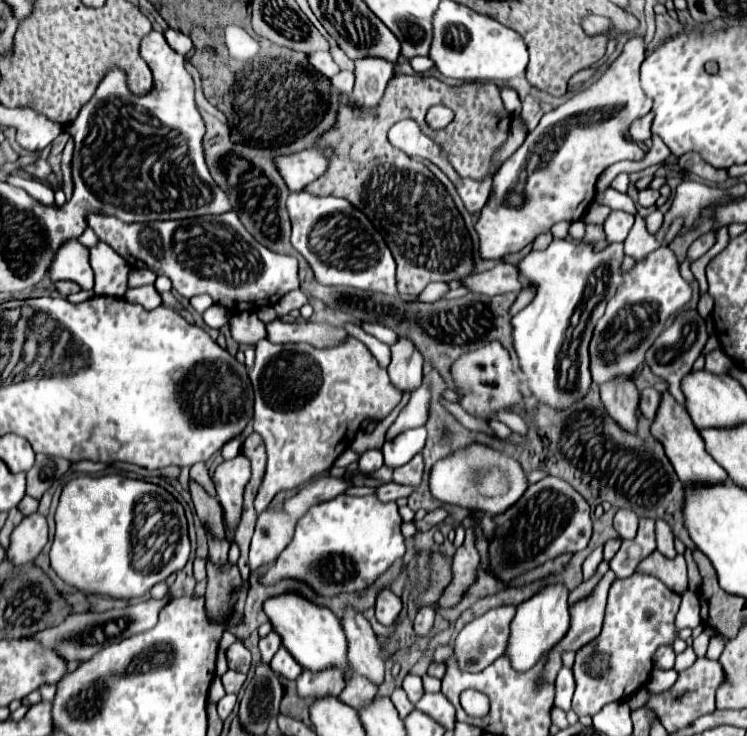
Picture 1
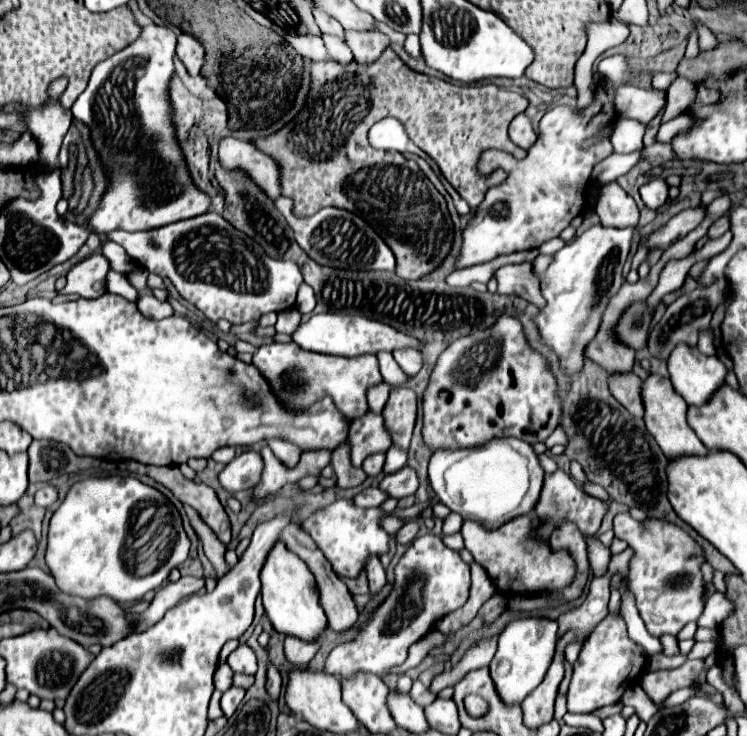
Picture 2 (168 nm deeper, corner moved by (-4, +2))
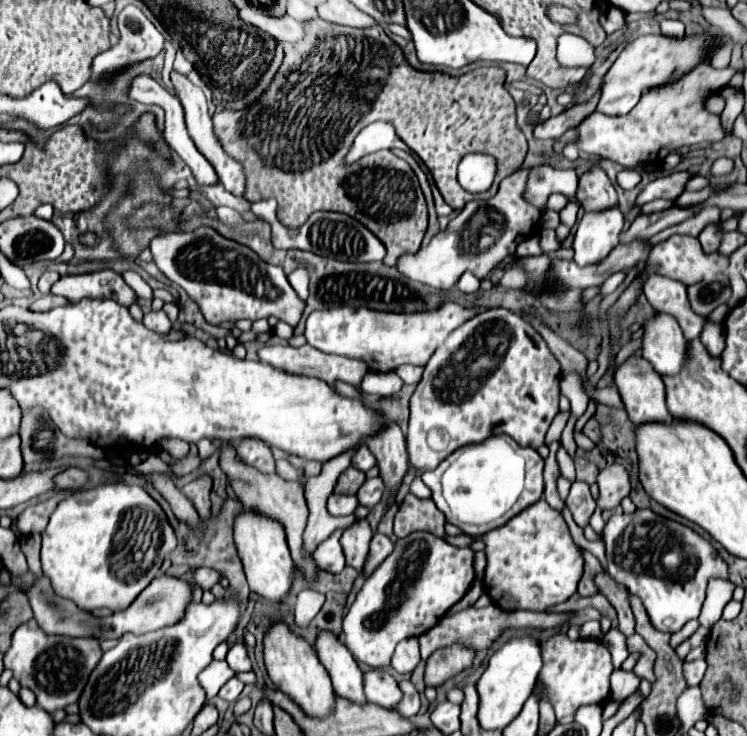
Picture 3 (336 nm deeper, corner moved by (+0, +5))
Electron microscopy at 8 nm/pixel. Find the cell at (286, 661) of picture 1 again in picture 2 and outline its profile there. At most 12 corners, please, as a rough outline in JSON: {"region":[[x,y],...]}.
{"region":[[285,638],[285,658],[295,668],[313,660],[319,644]]}

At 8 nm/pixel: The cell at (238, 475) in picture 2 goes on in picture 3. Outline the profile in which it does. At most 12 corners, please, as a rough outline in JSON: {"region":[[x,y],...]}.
{"region":[[241,439],[237,455],[263,473],[275,473],[271,447],[261,439]]}

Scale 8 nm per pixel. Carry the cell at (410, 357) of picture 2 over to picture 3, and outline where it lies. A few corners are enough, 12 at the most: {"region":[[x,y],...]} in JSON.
{"region":[[401,365],[395,373],[405,385],[417,385],[423,375],[423,367]]}

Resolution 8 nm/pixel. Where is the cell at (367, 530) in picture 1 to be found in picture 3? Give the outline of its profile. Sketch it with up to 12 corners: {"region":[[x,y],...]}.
{"region":[[339,529],[323,541],[313,561],[321,571],[341,573],[345,555]]}

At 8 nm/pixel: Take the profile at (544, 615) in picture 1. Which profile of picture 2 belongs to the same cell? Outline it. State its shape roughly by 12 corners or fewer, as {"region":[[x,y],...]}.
{"region":[[517,618],[499,636],[491,662],[505,702],[541,684],[559,624]]}

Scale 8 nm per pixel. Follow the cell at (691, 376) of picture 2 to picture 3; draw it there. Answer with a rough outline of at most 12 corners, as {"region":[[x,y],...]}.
{"region":[[655,311],[643,323],[641,355],[661,375],[687,355],[675,317]]}

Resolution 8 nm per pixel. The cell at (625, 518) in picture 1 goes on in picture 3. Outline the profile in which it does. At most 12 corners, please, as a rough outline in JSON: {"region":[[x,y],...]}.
{"region":[[649,509],[605,525],[607,573],[653,627],[697,619],[729,577],[707,539]]}

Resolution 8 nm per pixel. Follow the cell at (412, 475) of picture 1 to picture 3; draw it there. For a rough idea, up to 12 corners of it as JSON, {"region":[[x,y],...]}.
{"region":[[379,477],[367,479],[355,493],[359,505],[371,509],[385,493]]}

